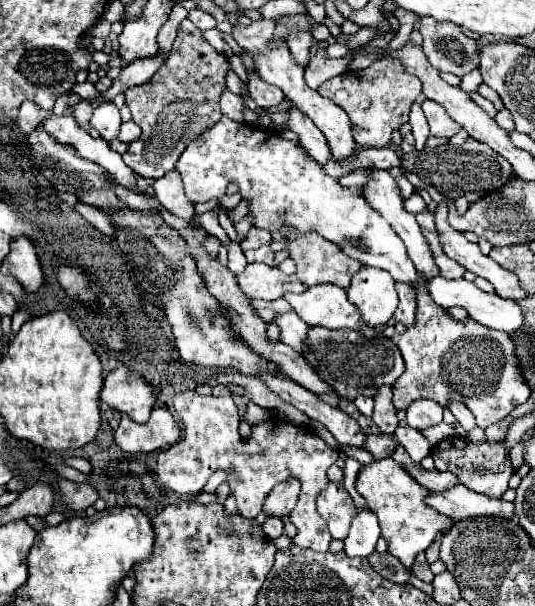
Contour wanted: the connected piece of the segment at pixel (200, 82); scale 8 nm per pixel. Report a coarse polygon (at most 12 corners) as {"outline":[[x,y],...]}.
{"outline":[[182,20],[150,82],[126,90],[154,180],[220,120],[228,58]]}

